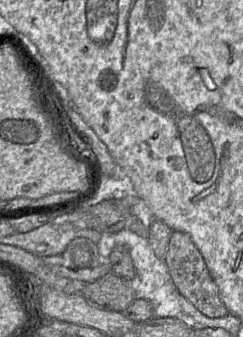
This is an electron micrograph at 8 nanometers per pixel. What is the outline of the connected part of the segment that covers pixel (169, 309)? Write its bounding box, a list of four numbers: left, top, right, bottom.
[97,228,181,318]

